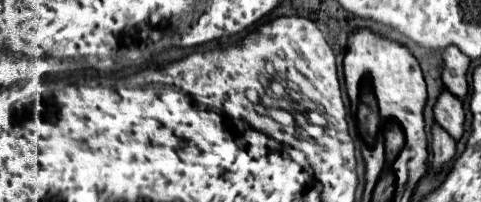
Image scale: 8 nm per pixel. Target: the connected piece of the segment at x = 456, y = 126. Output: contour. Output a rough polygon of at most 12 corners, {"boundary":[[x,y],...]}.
{"boundary":[[446,89],[434,107],[436,123],[454,141],[464,133],[462,103]]}

